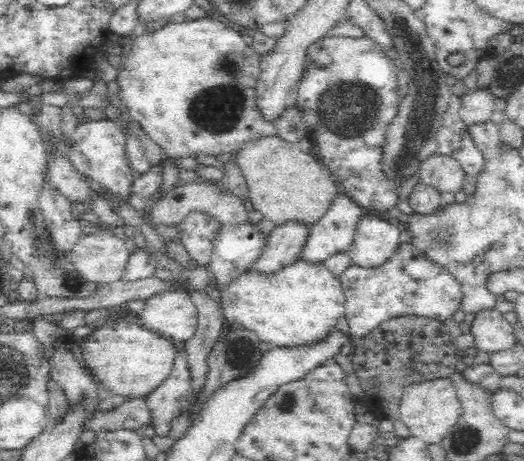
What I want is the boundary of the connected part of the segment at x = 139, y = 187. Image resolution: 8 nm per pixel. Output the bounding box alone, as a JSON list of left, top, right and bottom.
[128,165,164,216]

